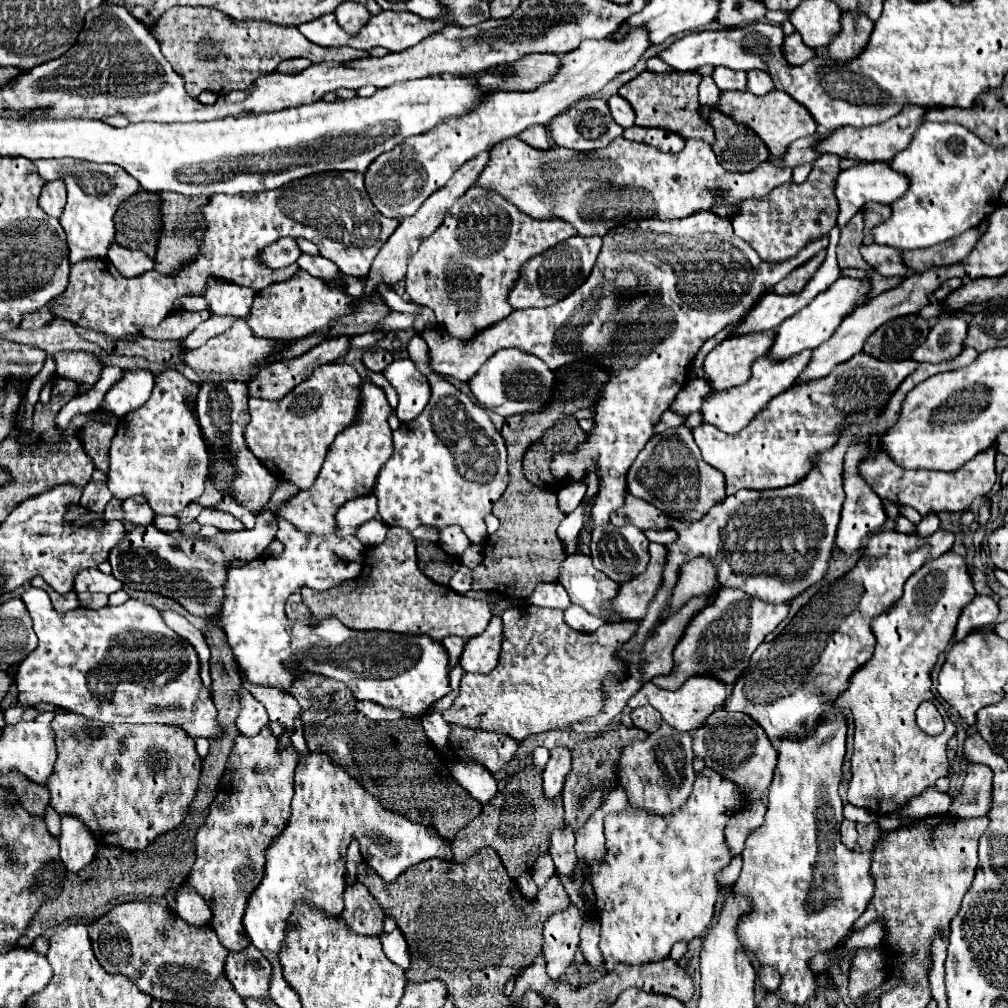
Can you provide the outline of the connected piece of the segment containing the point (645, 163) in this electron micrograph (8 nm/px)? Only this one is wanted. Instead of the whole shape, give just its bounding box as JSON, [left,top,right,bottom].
[473,138,791,236]

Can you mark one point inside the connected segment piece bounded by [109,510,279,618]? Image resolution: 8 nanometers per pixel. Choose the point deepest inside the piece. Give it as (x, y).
(192, 573)

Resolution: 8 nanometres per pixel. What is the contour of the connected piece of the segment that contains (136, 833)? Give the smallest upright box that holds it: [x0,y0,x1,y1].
[47,712,201,850]

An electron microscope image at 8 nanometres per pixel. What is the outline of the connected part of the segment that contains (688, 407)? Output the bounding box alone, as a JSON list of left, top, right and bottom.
[671,378,713,414]

